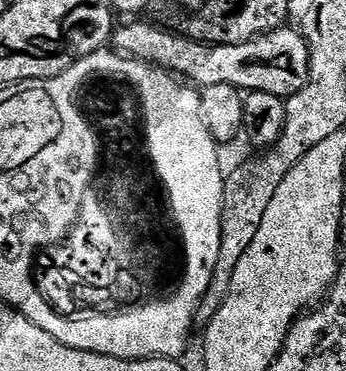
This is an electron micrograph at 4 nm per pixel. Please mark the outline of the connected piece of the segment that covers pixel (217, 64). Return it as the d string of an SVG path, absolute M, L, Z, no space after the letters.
M127 20L124 26L116 25L110 45L126 57L150 62L196 87L231 85L242 92L269 92L286 100L307 83L309 48L298 29L280 28L274 33L259 34L241 44L212 46L206 42L194 42L186 33L170 34L151 22L139 21L143 20Z

